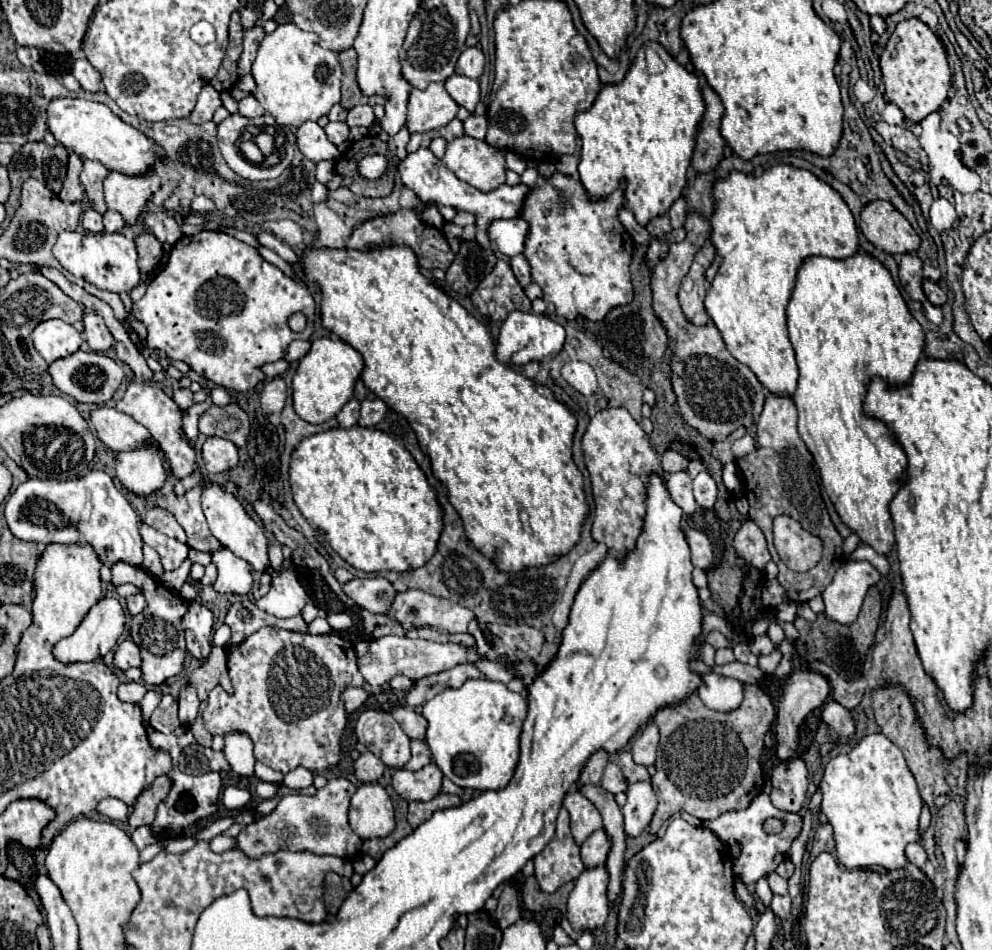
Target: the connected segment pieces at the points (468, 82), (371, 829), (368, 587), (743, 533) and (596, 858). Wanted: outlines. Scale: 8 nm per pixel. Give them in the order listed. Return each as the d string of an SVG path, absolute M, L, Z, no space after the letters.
M453 74L447 82L445 82L445 88L447 92L451 94L451 98L467 108L469 112L475 112L479 100L481 100L481 90L479 90L479 82L473 80L473 78L467 78L467 76L459 76L459 74Z
M367 782L357 788L355 796L351 798L349 824L363 840L383 838L393 832L393 804L381 784Z
M353 578L351 582L343 584L343 592L363 610L369 610L373 614L387 614L389 604L393 602L393 596L397 594L391 582L385 578Z
M751 520L741 524L741 530L737 532L733 546L735 546L737 554L745 562L753 564L757 570L763 570L767 566L767 562L771 560L765 536L763 536L761 528L755 522L751 522Z
M599 828L581 844L581 860L585 862L585 866L593 868L605 864L607 856L609 856L609 834L605 832L605 828Z

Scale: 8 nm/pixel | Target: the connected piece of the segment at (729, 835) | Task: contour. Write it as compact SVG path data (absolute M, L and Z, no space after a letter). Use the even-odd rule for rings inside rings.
M759 794L747 810L741 810L741 812L725 812L723 816L711 820L711 822L705 822L705 826L723 842L723 844L739 844L741 846L741 854L739 858L733 860L733 872L737 876L741 876L741 880L745 884L755 884L759 878L765 878L769 876L771 872L775 872L775 868L787 858L787 852L789 852L789 846L793 842L793 838L801 832L801 816L797 814L791 814L791 812L783 812L783 810L777 810L771 800L769 800L769 794ZM767 818L779 818L783 820L783 830L779 834L765 834L763 832L763 822Z

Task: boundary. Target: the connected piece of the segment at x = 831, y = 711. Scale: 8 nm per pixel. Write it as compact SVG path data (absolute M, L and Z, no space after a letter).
M829 700L825 704L821 716L823 716L823 722L827 722L843 740L853 736L855 726L853 726L853 720L851 720L851 712L845 706L841 706L839 702Z

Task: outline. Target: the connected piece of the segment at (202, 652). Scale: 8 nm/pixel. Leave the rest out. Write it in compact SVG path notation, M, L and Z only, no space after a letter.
M189 604L189 612L183 616L183 630L185 630L185 640L187 640L187 650L197 658L197 660L207 660L211 654L211 632L213 632L213 614L197 604Z

